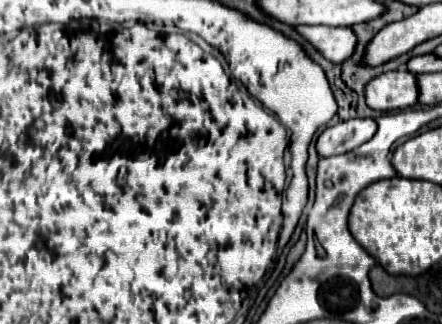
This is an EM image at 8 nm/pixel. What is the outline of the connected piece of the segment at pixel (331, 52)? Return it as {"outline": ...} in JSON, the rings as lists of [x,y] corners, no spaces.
{"outline":[[[298,26],[296,28],[320,54],[334,62],[342,64],[356,50],[358,38],[352,28],[324,28],[324,26]]]}

